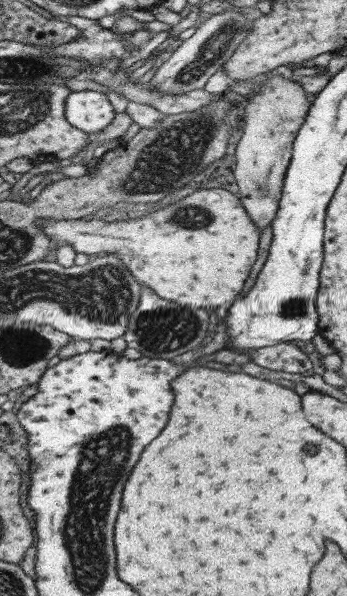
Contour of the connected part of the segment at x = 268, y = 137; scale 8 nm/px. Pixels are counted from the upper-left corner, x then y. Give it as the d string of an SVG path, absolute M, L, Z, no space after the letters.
M275 75L265 79L264 85L252 96L246 97L242 116L242 134L236 143L234 180L240 203L250 215L258 231L271 225L278 209L282 182L288 167L292 141L306 117L309 102L300 85L290 78Z

